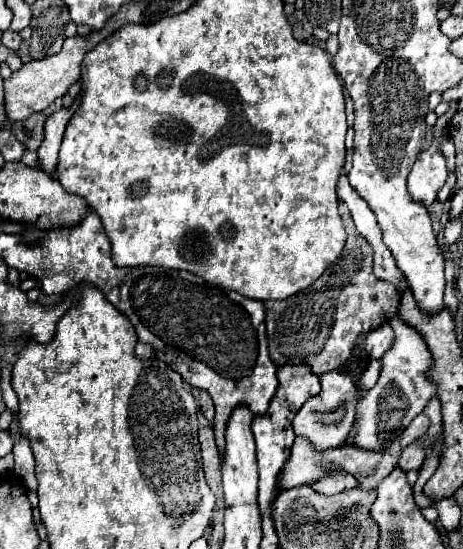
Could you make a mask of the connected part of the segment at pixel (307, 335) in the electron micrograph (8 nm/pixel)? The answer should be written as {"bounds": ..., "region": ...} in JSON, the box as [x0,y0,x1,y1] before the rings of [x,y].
{"bounds":[265,203,397,375],"region":[[[339,203],[339,213],[347,227],[347,245],[339,259],[333,263],[313,285],[309,295],[293,295],[285,301],[265,301],[269,327],[269,355],[277,367],[305,363],[315,375],[339,369],[351,355],[357,337],[387,323],[397,311],[397,289],[389,281],[373,275],[373,249],[357,233],[347,205]]]}

